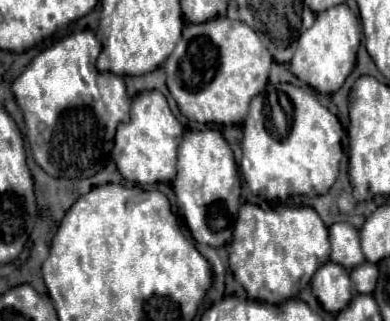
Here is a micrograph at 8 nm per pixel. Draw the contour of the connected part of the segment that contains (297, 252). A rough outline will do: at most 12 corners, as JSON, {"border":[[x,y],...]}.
{"border":[[241,205],[229,265],[277,305],[329,261],[313,207]]}

